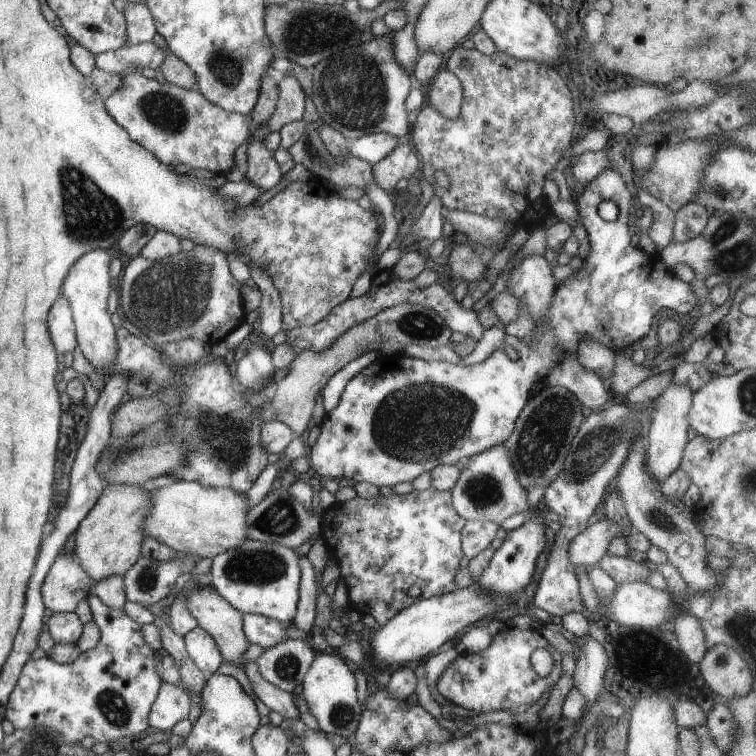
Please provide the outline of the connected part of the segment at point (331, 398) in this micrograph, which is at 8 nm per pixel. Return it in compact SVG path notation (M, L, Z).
M367 351L361 356L354 358L351 362L348 362L345 366L343 366L343 368L340 368L325 383L321 392L321 400L324 406L325 414L332 408L335 408L335 405L339 402L341 391L344 389L347 382L349 382L349 379L381 355L382 354L379 351Z

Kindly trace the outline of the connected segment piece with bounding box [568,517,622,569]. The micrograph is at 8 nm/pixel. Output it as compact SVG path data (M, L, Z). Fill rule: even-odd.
M607 517L587 525L569 543L569 562L575 568L592 568L606 553L611 539L621 534L622 528Z

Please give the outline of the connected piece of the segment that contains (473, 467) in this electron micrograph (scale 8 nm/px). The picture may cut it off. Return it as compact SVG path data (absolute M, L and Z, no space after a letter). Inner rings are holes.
M502 444L486 448L470 456L450 488L452 507L466 521L491 521L496 525L520 511L528 511L526 490L518 483L517 473Z

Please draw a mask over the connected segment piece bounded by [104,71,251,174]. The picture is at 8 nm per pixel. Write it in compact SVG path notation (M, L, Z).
M139 71L125 74L118 88L104 99L104 105L109 116L127 131L134 143L152 152L157 160L168 167L183 164L190 169L201 168L209 172L225 174L235 166L235 159L233 159L235 148L248 139L247 134L250 134L251 130L248 114L227 112L210 103L198 90L182 89L167 82L159 84L155 79L143 77Z

